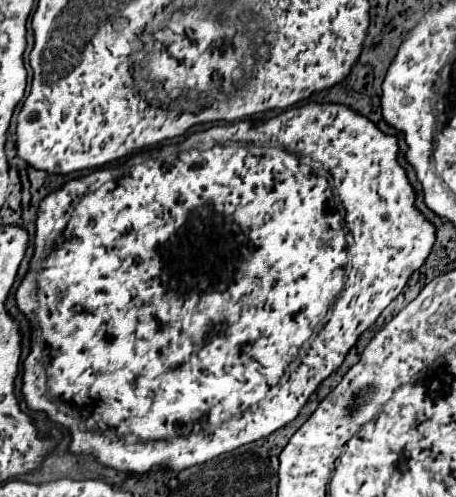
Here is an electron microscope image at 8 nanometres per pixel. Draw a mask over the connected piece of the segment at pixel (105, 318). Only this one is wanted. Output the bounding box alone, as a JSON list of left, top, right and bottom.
[17,102,435,474]

